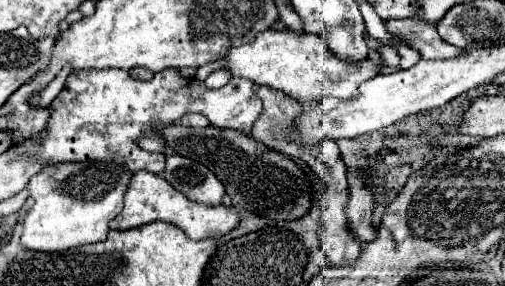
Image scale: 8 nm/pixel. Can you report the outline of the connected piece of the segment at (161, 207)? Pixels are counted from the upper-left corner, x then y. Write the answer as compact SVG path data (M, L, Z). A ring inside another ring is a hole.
M140 170L132 176L128 192L124 196L124 210L110 222L110 228L112 230L128 230L128 228L144 226L144 224L156 222L156 220L178 226L192 240L204 240L204 238L214 238L214 236L232 232L240 222L240 214L234 206L224 206L224 204L200 206L196 202L190 202L188 198L184 198L184 194L174 190L162 176Z

